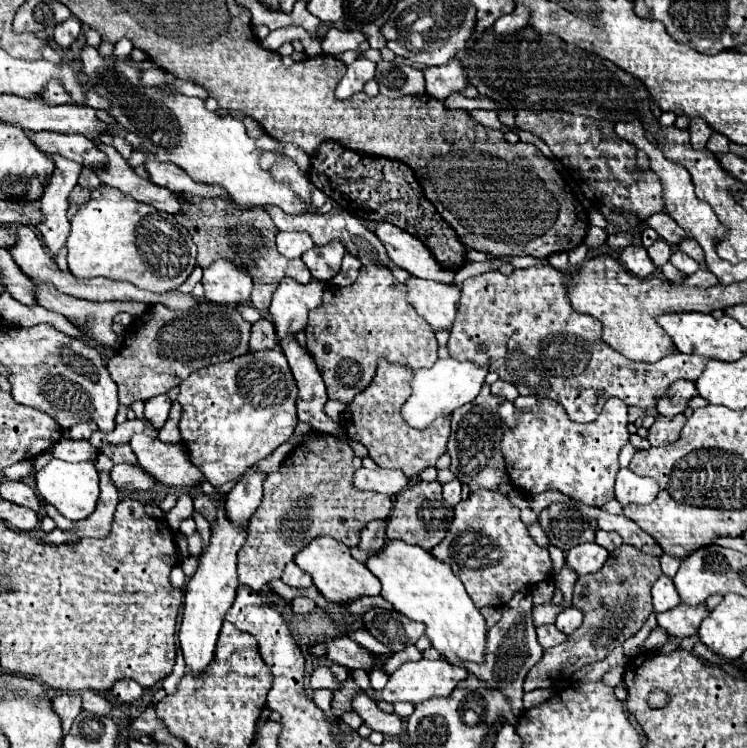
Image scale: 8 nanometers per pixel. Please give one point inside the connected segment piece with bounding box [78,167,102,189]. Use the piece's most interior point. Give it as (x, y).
(88, 178)

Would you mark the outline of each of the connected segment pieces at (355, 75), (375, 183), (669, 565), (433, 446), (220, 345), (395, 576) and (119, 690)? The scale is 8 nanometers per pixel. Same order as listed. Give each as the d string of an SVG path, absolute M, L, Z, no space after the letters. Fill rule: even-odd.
M366 57L356 59L352 65L347 66L342 81L338 83L336 97L338 99L348 99L350 95L362 91L362 87L366 85L366 81L374 79L374 71L376 71L376 63L374 61L370 61Z
M326 141L310 157L308 179L316 189L326 193L350 215L356 215L358 219L364 217L372 221L388 221L404 229L406 233L416 235L444 267L462 265L466 261L464 245L460 243L452 227L438 215L434 205L424 197L424 191L408 165L384 157L364 155L346 149L340 143ZM364 189L376 189L376 191L364 191Z
M662 553L660 561L662 561L662 573L664 573L666 577L674 577L676 571L678 571L678 563L680 563L680 561L674 559L674 557L670 557L670 555L666 555L666 553Z
M386 359L378 361L376 375L372 383L358 393L342 411L340 415L340 427L346 431L346 435L354 441L360 441L370 457L378 463L378 467L390 467L390 469L402 469L410 479L416 477L426 467L432 467L436 459L446 451L446 443L450 437L450 419L440 417L426 429L412 429L402 419L402 405L406 403L408 395L412 393L410 381L414 377L414 371L400 363L390 363Z
M200 301L198 307L190 311L172 311L162 303L152 305L128 325L120 351L114 353L108 363L108 371L118 385L120 403L148 401L168 393L196 369L246 355L250 327L252 325L240 317L236 305Z
M388 539L384 547L366 561L366 567L380 579L380 595L390 601L398 613L426 625L426 637L432 641L432 647L444 653L448 663L458 667L462 667L462 661L482 663L488 633L486 621L448 563L438 561L422 547Z
M130 679L116 681L110 691L122 703L132 703L132 701L136 701L142 695L142 687L136 681L130 681Z

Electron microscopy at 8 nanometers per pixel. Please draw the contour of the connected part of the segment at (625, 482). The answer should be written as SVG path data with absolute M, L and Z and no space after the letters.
M620 469L616 475L616 499L622 505L652 503L660 493L660 485L652 477L640 477L630 469Z

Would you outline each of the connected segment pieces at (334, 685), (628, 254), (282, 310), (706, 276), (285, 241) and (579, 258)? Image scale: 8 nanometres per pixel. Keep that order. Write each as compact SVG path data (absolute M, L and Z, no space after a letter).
M328 667L314 669L314 673L310 677L310 689L322 689L322 687L332 689L332 691L336 691L340 687L340 683L334 679L334 675L330 673Z
M626 247L622 251L622 263L628 267L630 273L638 275L638 277L648 277L656 271L656 265L652 263L652 259L648 257L644 247Z
M284 277L272 297L270 315L276 327L276 335L282 339L284 335L296 335L306 327L308 311L322 305L326 283L318 279L310 279L310 283L302 285L290 277Z
M698 269L694 275L686 277L684 283L686 285L696 285L696 287L714 287L714 285L718 285L716 277L710 271L704 271L704 269Z
M294 231L294 233L278 233L276 237L276 245L278 245L278 251L288 257L288 259L296 259L300 257L302 253L306 253L308 249L314 247L314 241L308 233L302 233L302 231Z
M580 244L572 251L569 251L568 258L569 263L572 267L580 267L580 265L584 264L584 261L587 259L588 247L584 244Z

